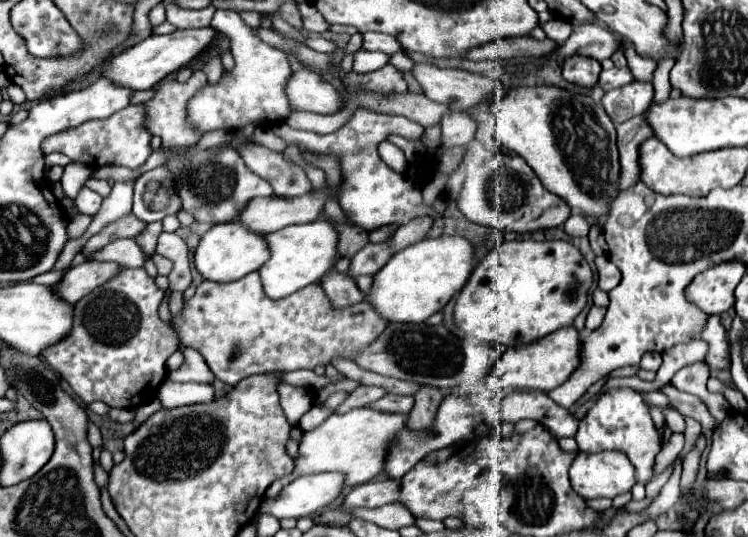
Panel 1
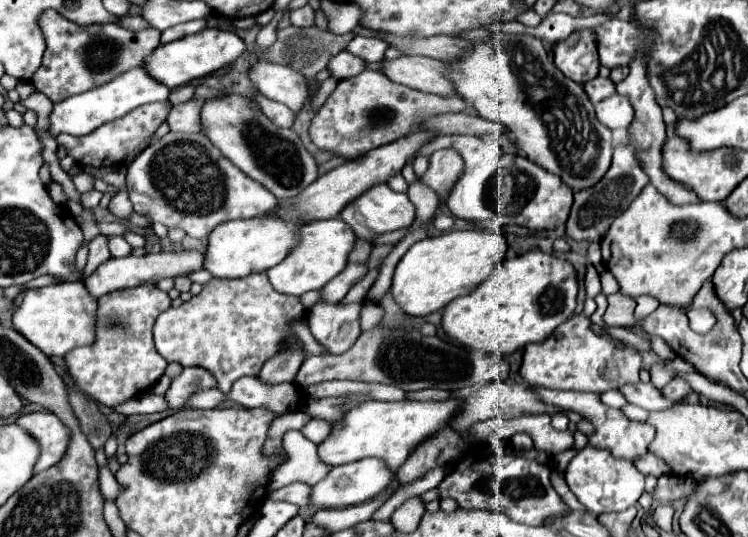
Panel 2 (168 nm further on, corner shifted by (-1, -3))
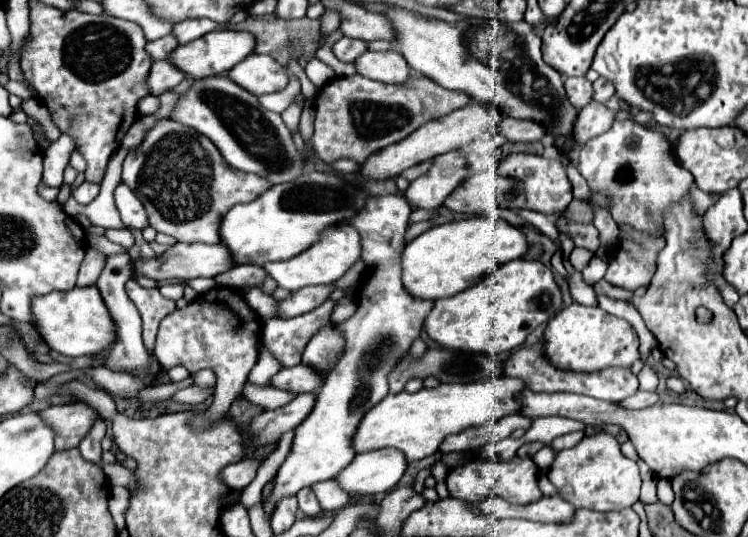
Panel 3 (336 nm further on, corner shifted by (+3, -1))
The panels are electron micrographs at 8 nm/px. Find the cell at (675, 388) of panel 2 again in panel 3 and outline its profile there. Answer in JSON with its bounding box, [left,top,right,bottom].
[620,391,660,409]

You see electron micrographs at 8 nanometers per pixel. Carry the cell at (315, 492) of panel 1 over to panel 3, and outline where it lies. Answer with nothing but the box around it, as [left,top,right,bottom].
[336,449,406,497]

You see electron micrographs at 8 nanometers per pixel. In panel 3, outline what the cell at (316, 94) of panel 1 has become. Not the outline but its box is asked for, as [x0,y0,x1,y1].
[228,55,288,95]

